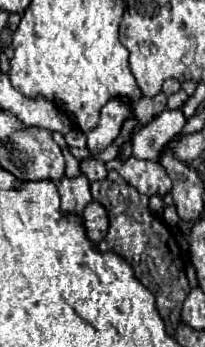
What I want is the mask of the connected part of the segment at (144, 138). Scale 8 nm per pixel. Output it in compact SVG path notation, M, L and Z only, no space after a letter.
M164 110L148 126L144 126L140 132L134 134L132 156L140 160L158 160L166 144L180 134L184 124L186 118L180 110Z

